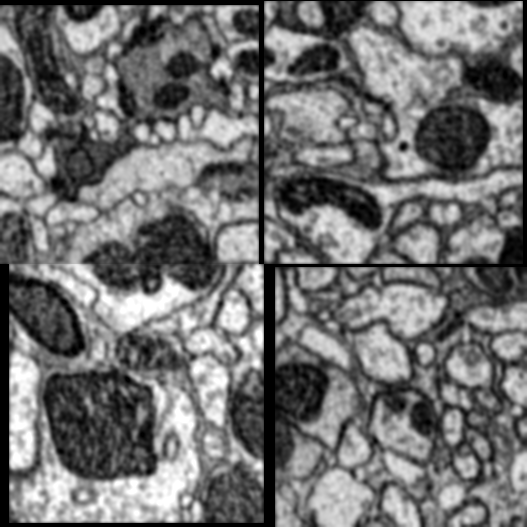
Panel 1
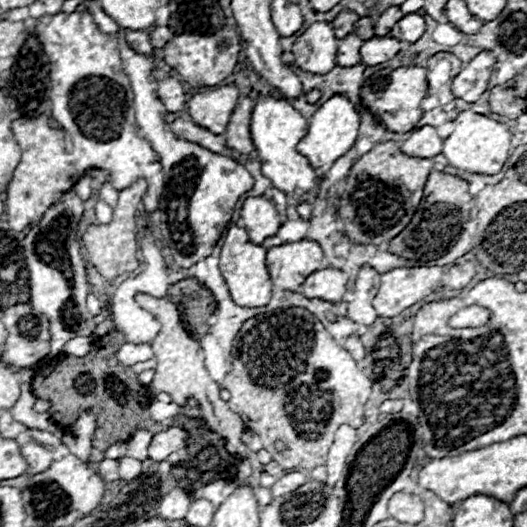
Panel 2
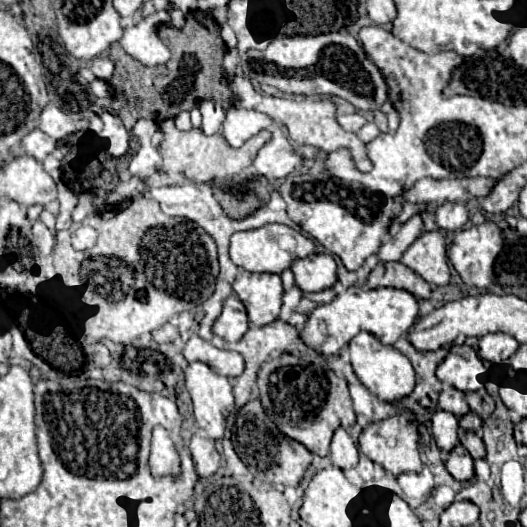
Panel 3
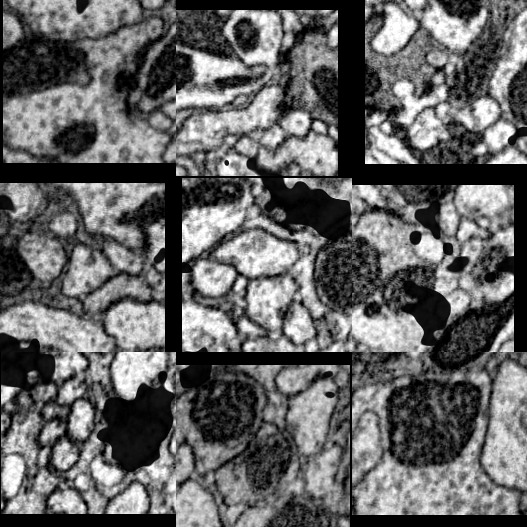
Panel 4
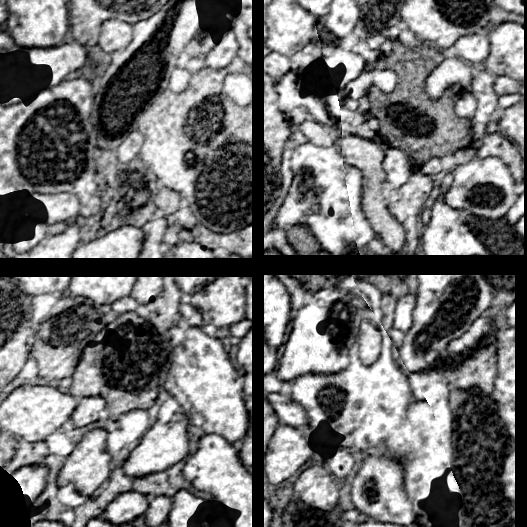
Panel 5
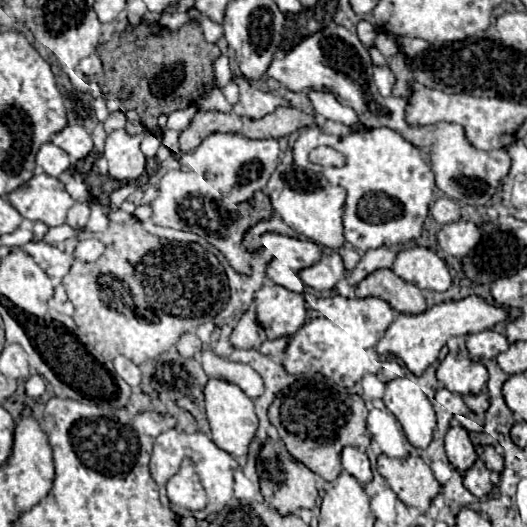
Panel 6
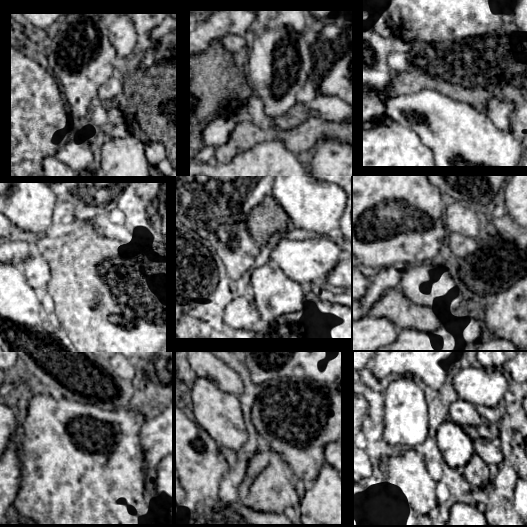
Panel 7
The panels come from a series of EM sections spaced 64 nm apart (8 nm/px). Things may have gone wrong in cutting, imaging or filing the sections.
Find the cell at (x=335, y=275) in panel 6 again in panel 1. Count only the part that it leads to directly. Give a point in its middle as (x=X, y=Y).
(x=315, y=273)

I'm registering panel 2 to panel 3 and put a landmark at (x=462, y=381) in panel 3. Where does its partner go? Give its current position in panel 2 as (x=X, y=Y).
(x=330, y=43)

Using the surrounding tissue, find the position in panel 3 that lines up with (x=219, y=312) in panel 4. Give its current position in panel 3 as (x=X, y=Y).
(x=313, y=310)

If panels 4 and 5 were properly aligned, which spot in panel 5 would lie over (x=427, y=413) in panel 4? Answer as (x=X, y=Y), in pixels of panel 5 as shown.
(x=62, y=146)

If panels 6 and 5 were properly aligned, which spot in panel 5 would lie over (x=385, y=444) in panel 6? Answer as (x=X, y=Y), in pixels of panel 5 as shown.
(x=112, y=436)

